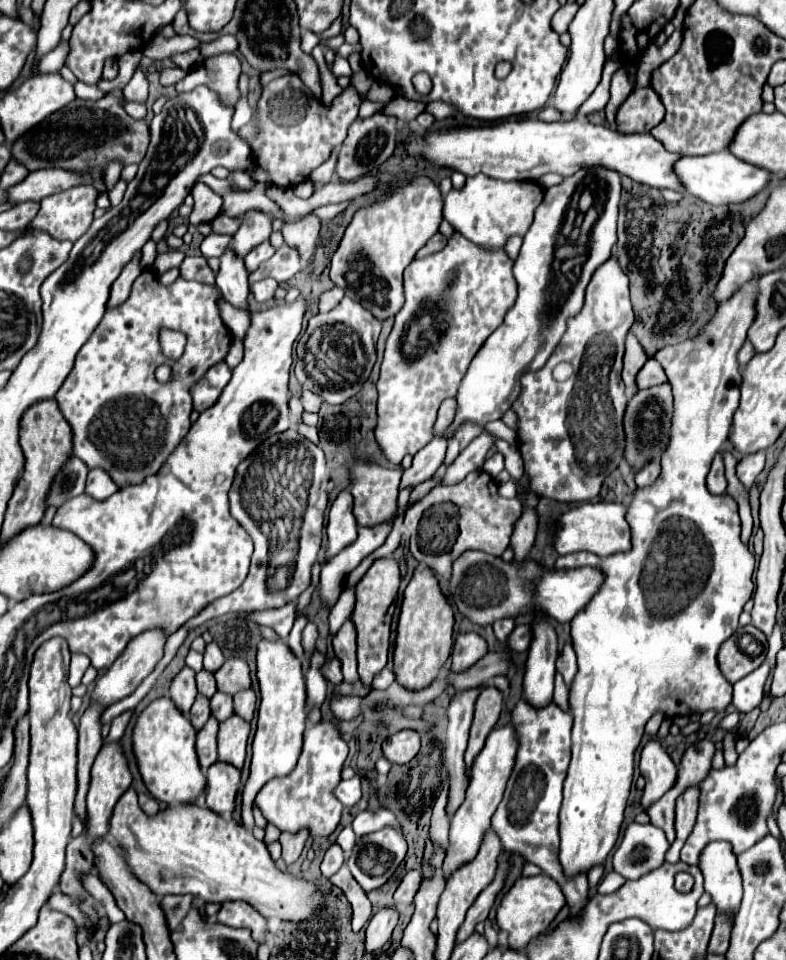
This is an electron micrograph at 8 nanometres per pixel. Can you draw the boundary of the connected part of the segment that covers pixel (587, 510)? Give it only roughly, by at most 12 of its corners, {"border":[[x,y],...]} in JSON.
{"border":[[585,502],[555,526],[555,550],[631,550],[623,502]]}

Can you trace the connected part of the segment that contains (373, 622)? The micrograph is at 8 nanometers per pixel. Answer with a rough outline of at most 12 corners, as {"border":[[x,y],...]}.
{"border":[[377,558],[355,586],[359,676],[387,666],[401,584],[393,558]]}

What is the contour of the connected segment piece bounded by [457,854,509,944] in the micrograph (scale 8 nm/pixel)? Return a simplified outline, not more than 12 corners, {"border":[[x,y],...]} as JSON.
{"border":[[509,854],[499,856],[495,880],[469,908],[457,944],[473,934],[475,924],[487,920],[495,894],[503,888]]}

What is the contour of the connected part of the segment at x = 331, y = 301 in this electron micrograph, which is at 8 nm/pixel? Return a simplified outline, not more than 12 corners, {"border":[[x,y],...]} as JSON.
{"border":[[339,286],[323,292],[319,312],[329,312],[343,298]]}

